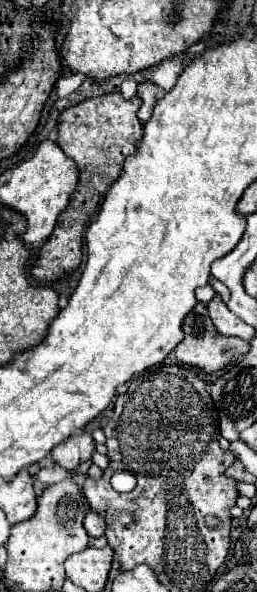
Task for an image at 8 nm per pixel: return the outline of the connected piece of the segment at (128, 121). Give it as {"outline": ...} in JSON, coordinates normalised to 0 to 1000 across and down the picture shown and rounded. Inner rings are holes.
{"outline":[[[420,157],[397,164],[335,167],[233,194],[226,215],[226,245],[233,252],[280,265],[311,289],[311,306],[296,326],[272,336],[272,346],[233,360],[202,397],[179,404],[156,438],[125,451],[125,465],[148,475],[218,475],[249,468],[257,458],[280,458],[311,448],[319,438],[319,404],[327,387],[342,383],[350,367],[397,346],[420,316],[467,299],[475,275],[490,265],[529,262],[537,242],[553,238],[553,208],[529,198],[553,167],[529,160],[514,167],[482,167],[475,157]]]}

